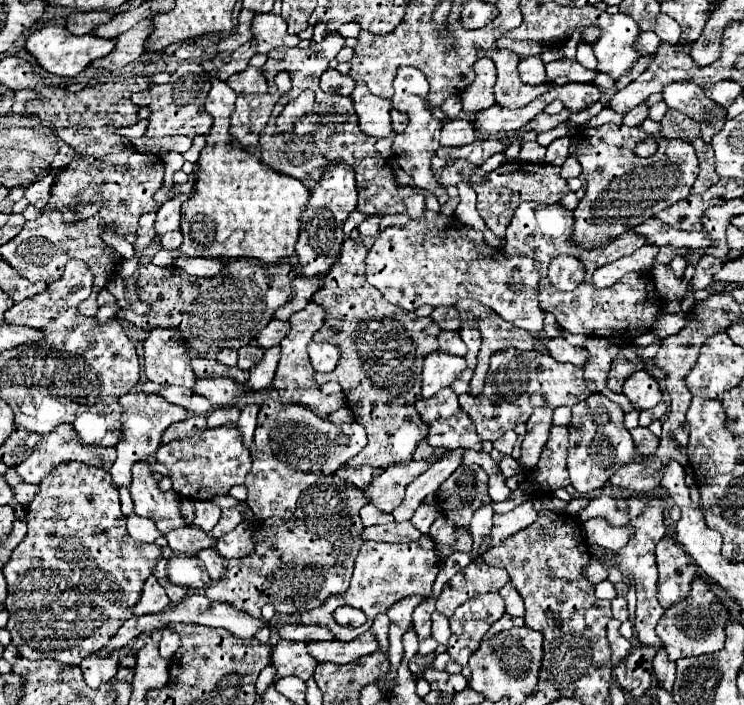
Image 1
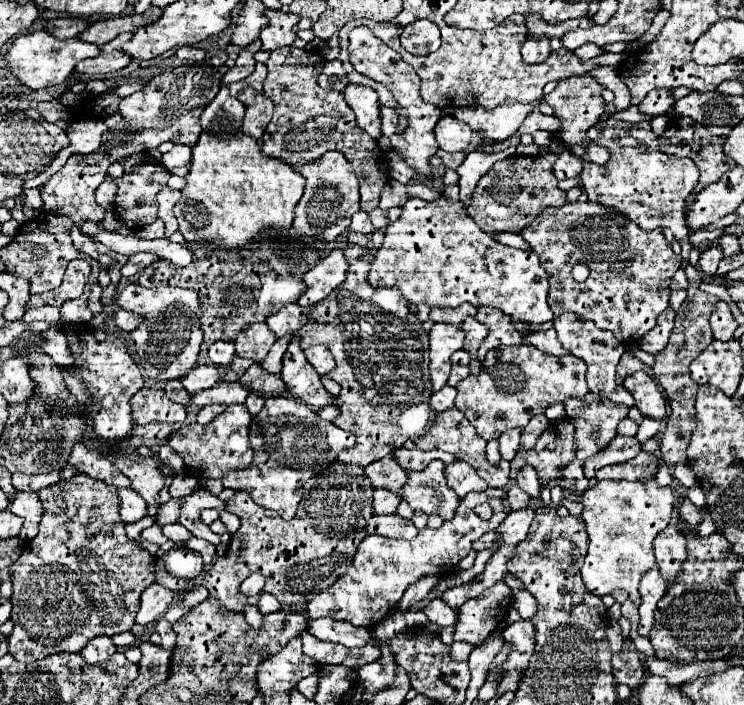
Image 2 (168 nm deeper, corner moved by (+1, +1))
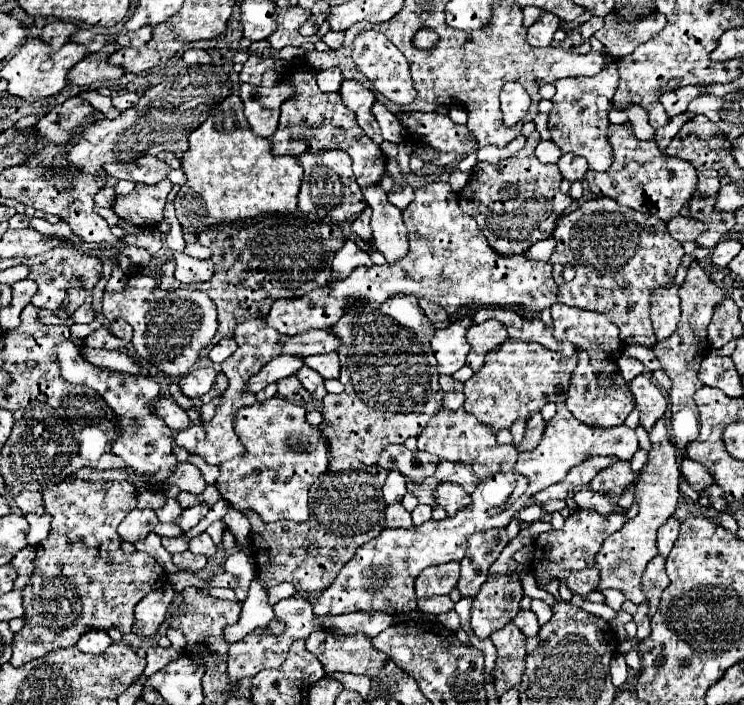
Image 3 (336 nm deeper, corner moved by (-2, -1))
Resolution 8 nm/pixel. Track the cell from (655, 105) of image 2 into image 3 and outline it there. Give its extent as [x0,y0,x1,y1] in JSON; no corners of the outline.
[660,86,704,118]

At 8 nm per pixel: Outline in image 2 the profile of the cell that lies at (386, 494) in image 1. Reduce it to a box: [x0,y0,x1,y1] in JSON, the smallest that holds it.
[401,460,459,520]

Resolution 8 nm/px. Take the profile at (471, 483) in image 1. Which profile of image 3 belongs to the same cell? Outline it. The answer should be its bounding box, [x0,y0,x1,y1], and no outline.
[436,460,480,494]

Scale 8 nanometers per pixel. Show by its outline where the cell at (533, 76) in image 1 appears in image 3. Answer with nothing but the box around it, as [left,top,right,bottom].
[526,12,560,46]

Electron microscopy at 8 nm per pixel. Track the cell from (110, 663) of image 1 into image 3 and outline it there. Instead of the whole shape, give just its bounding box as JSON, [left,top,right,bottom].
[78,630,112,654]

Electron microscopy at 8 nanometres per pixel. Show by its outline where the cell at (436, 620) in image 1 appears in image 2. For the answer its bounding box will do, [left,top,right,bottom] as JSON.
[423,598,457,628]

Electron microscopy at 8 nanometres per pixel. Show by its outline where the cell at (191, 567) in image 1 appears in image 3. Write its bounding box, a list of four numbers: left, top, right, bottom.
[172,550,206,572]

